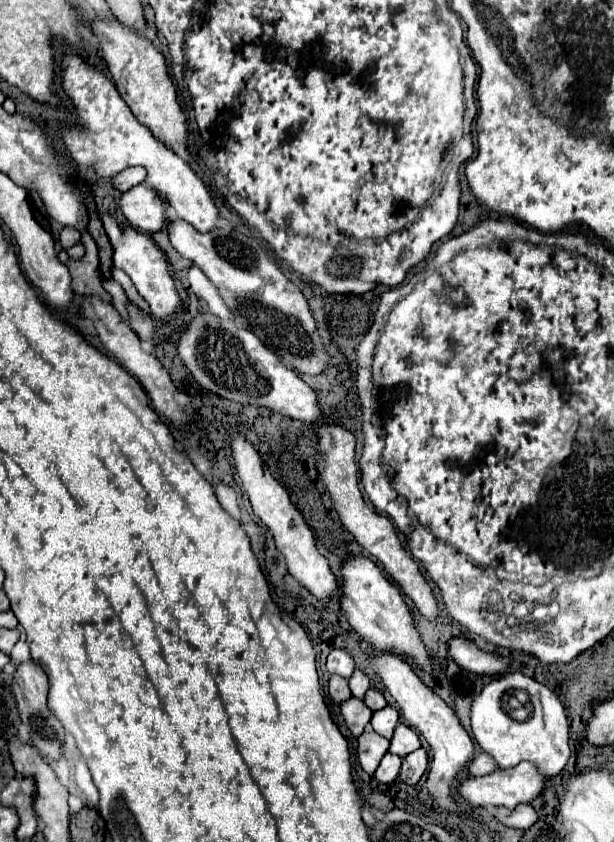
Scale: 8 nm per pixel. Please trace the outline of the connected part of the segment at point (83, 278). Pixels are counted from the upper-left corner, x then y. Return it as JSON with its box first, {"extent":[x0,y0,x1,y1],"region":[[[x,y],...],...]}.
{"extent":[58,231,110,302],"region":[[[88,231],[81,232],[81,241],[86,250],[84,258],[74,260],[66,254],[66,250],[62,250],[58,258],[68,266],[72,276],[72,290],[76,294],[82,294],[82,296],[94,294],[104,302],[110,302],[110,294],[102,288],[102,282],[100,282],[98,247],[92,236],[88,234]]]}

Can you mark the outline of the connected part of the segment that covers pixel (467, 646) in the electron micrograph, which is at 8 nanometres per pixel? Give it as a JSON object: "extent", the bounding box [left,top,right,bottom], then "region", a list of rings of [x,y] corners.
{"extent":[448,636,510,674],"region":[[[460,636],[448,640],[448,654],[460,668],[474,674],[498,674],[510,664],[510,660],[482,652],[474,642]]]}

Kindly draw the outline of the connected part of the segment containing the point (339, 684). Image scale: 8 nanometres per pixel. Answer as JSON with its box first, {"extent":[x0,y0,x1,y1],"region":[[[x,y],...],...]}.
{"extent":[328,676,352,704],"region":[[[330,676],[330,684],[328,684],[328,692],[330,692],[330,698],[336,702],[336,704],[342,704],[346,702],[348,698],[352,698],[352,692],[348,688],[348,680],[346,678],[340,678],[340,676]]]}

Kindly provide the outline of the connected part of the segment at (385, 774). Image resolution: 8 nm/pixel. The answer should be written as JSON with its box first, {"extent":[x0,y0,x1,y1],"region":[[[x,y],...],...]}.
{"extent":[374,754,402,784],"region":[[[386,754],[378,766],[378,770],[374,772],[374,776],[384,782],[384,784],[390,784],[398,778],[398,772],[400,772],[400,764],[402,764],[402,758],[396,756],[396,754]]]}

